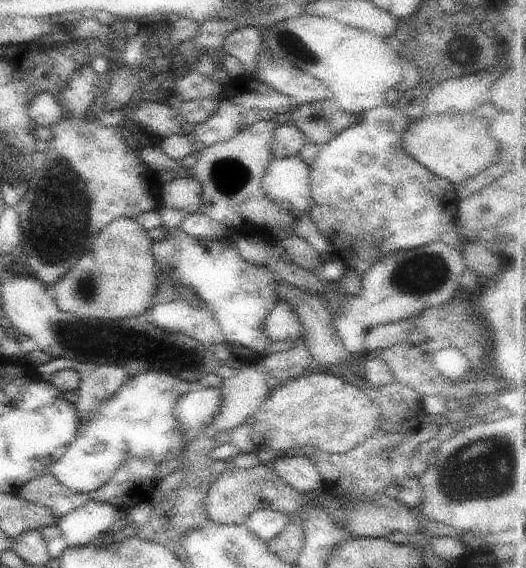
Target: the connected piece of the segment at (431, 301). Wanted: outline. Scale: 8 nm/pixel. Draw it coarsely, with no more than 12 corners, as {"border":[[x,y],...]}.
{"border":[[461,248],[386,253],[332,315],[354,357],[366,331],[460,293]]}

